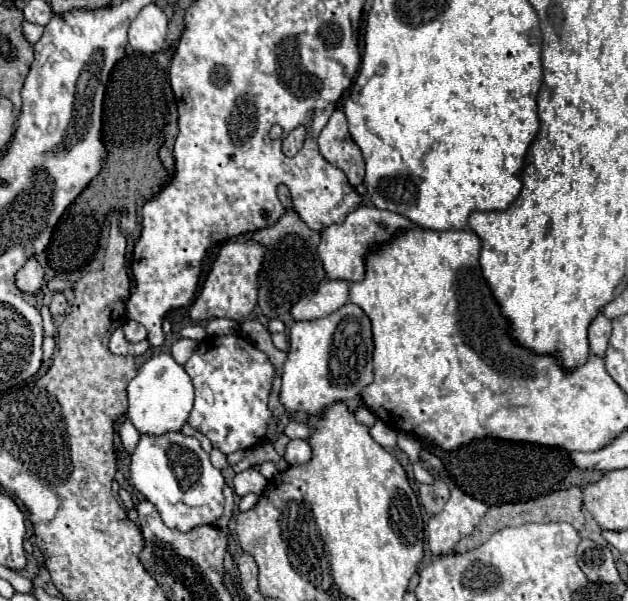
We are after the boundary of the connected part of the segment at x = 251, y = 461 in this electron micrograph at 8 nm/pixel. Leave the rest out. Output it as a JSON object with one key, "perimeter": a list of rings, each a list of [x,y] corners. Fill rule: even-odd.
{"perimeter":[[[262,443],[262,445],[256,445],[256,447],[248,449],[248,451],[244,453],[244,459],[234,465],[234,471],[238,473],[238,471],[244,471],[244,469],[248,469],[248,467],[258,467],[258,465],[262,465],[264,461],[276,461],[280,471],[284,471],[284,469],[288,467],[288,463],[284,463],[284,459],[274,451],[272,443]]]}

